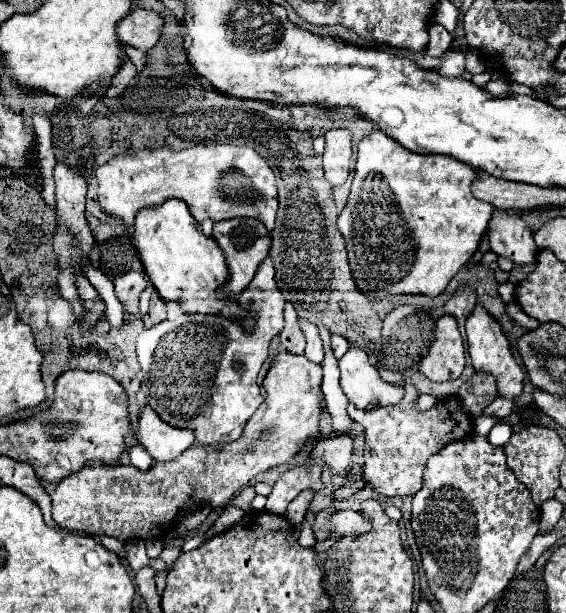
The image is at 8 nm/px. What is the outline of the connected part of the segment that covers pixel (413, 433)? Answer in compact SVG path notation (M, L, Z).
M405 384L405 398L395 406L373 408L369 412L363 412L363 410L357 410L355 406L349 406L347 412L355 422L363 424L363 428L365 428L367 442L365 442L363 478L383 496L413 496L421 488L421 474L423 474L427 458L437 454L445 444L449 444L453 440L461 440L473 432L471 418L463 412L457 398L445 398L429 412L419 412L417 410L417 390L411 384Z

